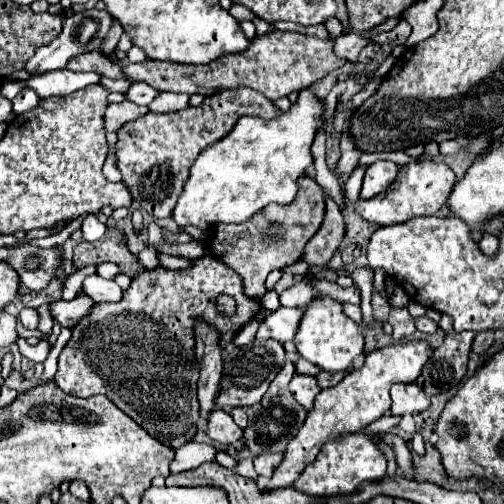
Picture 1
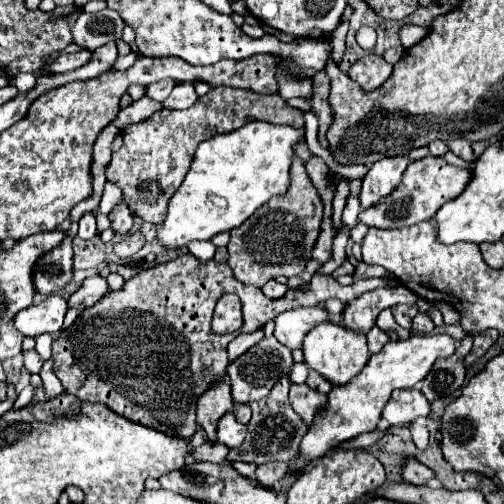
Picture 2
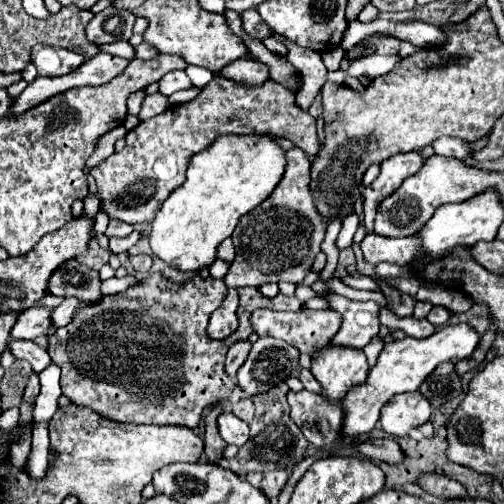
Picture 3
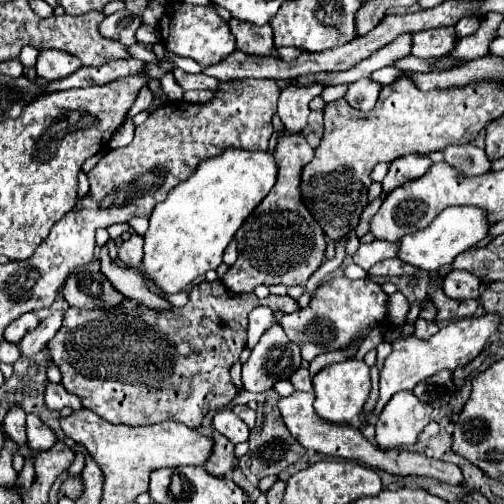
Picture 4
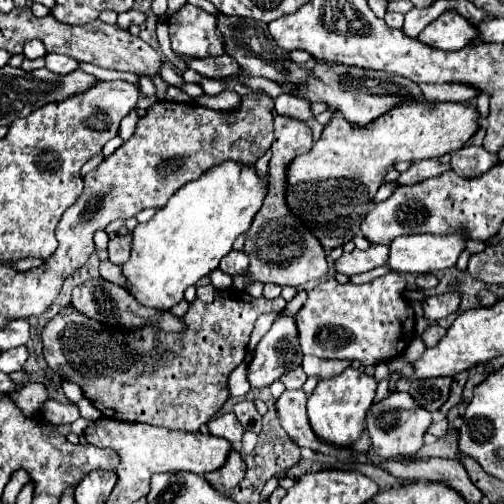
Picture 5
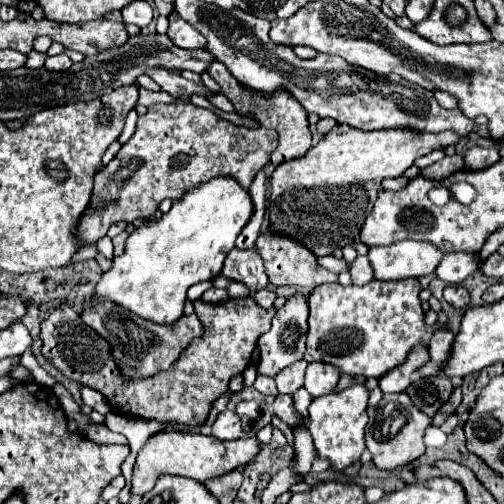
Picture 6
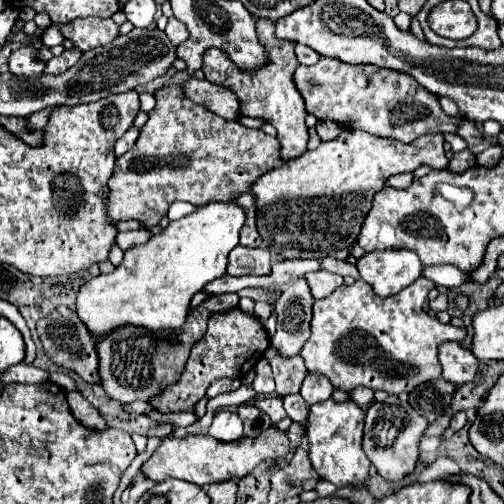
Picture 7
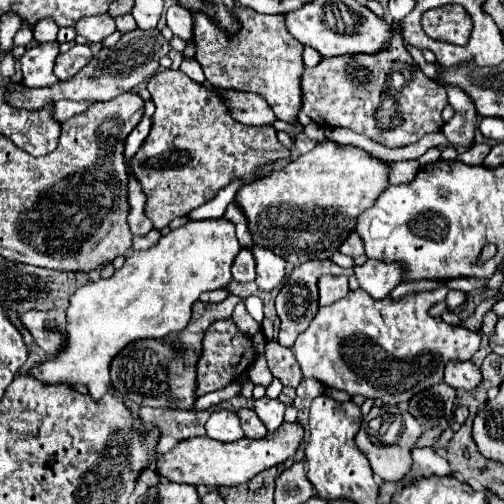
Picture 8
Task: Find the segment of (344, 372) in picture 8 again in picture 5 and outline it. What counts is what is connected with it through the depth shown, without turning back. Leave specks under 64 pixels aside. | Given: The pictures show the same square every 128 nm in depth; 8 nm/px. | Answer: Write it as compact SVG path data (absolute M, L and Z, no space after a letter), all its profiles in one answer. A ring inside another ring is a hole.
M388 272L362 286L340 284L334 278L320 282L308 292L306 304L296 314L304 356L358 360L364 368L400 356L416 330L416 314L404 290L406 280L398 272Z

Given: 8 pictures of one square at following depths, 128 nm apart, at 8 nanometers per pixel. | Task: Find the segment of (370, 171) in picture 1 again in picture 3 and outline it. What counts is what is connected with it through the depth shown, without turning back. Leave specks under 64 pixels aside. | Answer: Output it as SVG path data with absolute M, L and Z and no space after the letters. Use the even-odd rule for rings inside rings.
M408 152L408 154L396 154L380 164L380 176L372 186L364 188L364 226L370 234L374 232L374 220L378 204L388 198L400 184L416 174L424 164L424 158L420 152Z

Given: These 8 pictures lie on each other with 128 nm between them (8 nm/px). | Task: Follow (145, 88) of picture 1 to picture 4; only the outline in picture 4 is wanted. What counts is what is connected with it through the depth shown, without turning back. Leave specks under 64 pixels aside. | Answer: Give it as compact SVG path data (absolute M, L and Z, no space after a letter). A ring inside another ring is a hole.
M174 68L172 70L176 82L184 88L184 90L214 90L214 88L220 88L220 80L212 78L212 76L206 76L206 74L188 74L180 68Z

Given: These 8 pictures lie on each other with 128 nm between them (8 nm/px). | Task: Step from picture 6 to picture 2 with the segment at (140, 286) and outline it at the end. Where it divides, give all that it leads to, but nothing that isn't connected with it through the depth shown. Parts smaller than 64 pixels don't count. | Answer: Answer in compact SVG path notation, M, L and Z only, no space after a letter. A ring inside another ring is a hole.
M248 122L234 132L204 140L196 148L182 186L168 202L166 220L158 228L158 242L168 250L180 250L192 240L210 242L216 234L238 228L256 208L288 190L292 146L298 140L304 140L304 130L268 122Z

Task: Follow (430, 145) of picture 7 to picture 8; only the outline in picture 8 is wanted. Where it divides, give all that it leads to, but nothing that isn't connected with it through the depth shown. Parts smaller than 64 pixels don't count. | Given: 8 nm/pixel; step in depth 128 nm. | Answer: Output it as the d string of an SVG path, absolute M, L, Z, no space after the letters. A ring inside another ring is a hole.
M324 140L308 154L298 156L280 170L274 170L270 176L242 186L236 194L236 204L248 220L248 230L254 244L272 250L276 256L282 256L290 264L304 264L308 260L332 258L332 254L338 252L340 244L348 238L348 232L352 232L356 226L356 218L376 202L386 186L388 178L382 160L370 156L362 148Z

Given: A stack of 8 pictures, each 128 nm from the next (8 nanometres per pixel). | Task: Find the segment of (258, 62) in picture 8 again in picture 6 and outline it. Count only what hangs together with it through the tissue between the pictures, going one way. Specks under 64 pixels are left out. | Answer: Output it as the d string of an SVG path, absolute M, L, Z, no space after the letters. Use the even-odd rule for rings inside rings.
M214 60L214 62L208 66L208 74L210 74L210 76L214 78L214 82L220 86L222 94L234 104L234 108L236 108L236 112L238 112L240 116L256 118L262 126L272 128L272 130L278 132L280 144L278 144L278 148L272 152L272 160L270 160L270 164L266 166L266 176L270 176L272 170L274 170L278 164L282 164L282 162L286 162L286 160L292 160L292 158L300 158L300 156L304 156L304 154L308 152L310 140L312 140L312 138L310 138L310 130L308 130L308 116L306 116L304 108L290 96L288 90L278 88L276 92L262 92L262 90L254 90L254 88L250 88L250 86L244 86L244 84L240 84L240 82L228 72L228 68L226 68L222 62L218 62L218 60Z

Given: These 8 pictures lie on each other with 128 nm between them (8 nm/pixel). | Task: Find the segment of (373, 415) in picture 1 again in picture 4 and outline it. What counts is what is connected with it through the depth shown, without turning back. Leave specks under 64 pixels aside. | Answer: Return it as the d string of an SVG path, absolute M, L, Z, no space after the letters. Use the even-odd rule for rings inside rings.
M482 314L482 316L468 316L450 322L448 326L440 328L438 334L430 336L428 340L412 338L396 338L392 342L392 354L384 362L384 370L380 372L380 398L376 404L374 414L378 414L386 402L400 390L412 390L418 382L434 376L440 370L456 370L456 366L466 366L472 362L488 344L490 336L498 334L502 318L498 314Z

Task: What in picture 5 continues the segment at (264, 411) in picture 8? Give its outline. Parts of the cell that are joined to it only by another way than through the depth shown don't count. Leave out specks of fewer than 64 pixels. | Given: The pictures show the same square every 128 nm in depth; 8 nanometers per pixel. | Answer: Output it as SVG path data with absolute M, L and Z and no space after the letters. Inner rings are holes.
M286 390L276 400L278 418L282 422L282 428L288 432L288 436L302 448L310 448L314 452L332 454L336 458L352 458L354 454L350 450L340 452L338 448L328 448L328 444L320 444L316 436L312 436L312 428L308 424L306 416L306 394L302 390Z

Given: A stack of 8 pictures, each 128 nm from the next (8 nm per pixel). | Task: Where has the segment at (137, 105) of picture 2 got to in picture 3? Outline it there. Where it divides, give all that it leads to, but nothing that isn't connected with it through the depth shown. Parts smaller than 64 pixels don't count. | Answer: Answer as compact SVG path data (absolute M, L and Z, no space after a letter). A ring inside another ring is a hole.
M160 92L150 94L150 96L146 96L144 102L142 102L142 110L140 110L138 118L140 118L140 120L152 118L152 116L156 116L156 114L162 114L168 106L170 106L168 96L164 96L164 94L160 94Z

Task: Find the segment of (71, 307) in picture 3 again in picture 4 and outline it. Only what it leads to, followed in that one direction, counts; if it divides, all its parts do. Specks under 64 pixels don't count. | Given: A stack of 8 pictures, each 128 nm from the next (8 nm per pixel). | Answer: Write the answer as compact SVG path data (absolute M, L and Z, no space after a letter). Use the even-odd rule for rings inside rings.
M62 310L54 312L50 318L46 318L44 322L40 322L40 326L34 332L28 332L28 336L24 336L18 342L18 348L20 348L22 358L40 352L46 346L46 342L56 334L56 330L60 326L62 326Z

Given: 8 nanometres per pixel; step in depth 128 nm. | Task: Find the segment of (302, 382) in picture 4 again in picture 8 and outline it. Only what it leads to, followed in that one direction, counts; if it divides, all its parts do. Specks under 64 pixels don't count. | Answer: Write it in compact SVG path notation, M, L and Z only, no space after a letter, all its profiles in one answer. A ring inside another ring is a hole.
M272 340L272 342L266 342L264 356L268 360L270 372L274 374L274 378L280 378L284 386L296 388L300 384L302 372L300 372L300 366L296 364L296 358L290 348L278 344L278 340Z

